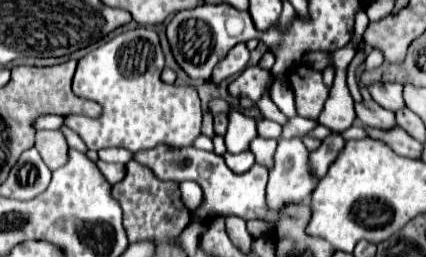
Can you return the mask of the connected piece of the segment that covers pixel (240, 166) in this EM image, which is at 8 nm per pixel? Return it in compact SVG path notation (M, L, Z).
M246 150L246 152L242 152L242 154L230 154L230 152L226 152L226 154L224 154L224 160L226 160L226 164L228 164L228 168L230 168L232 172L244 174L244 172L248 172L248 170L252 168L252 164L254 164L254 154L252 154L250 150Z

